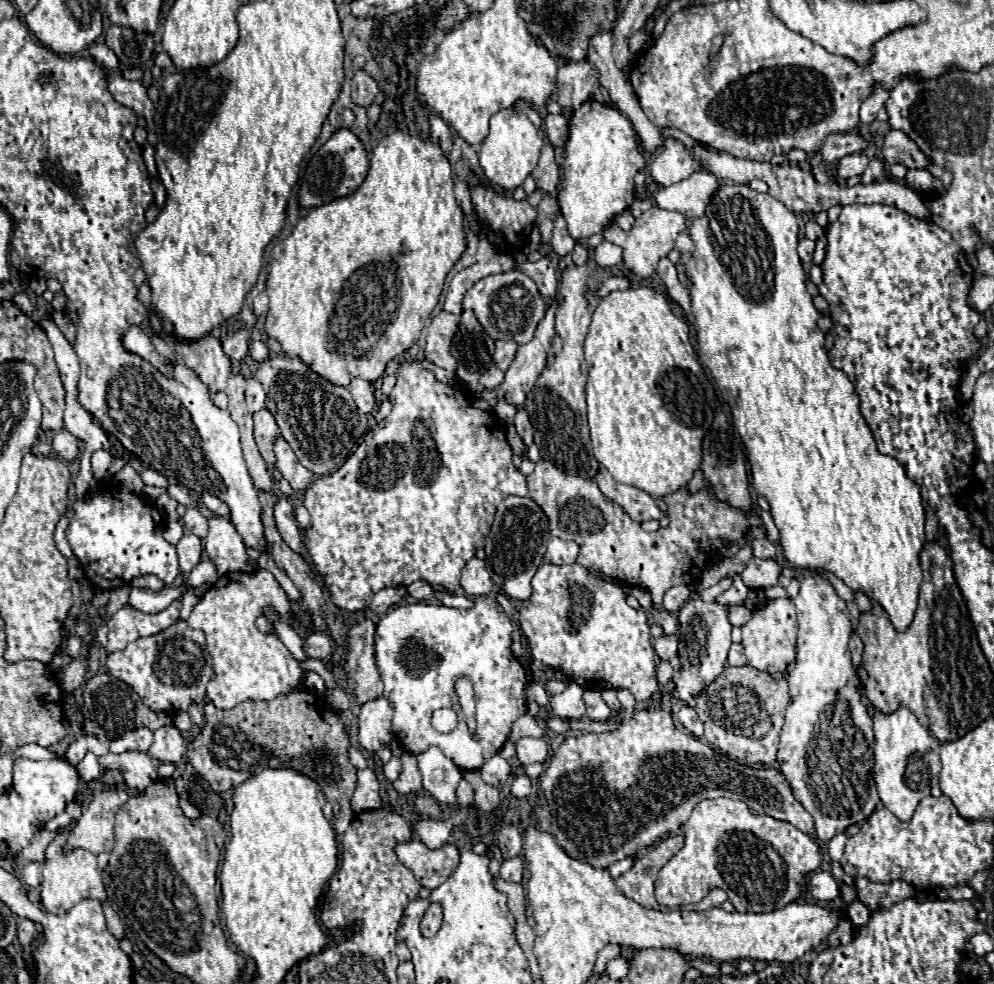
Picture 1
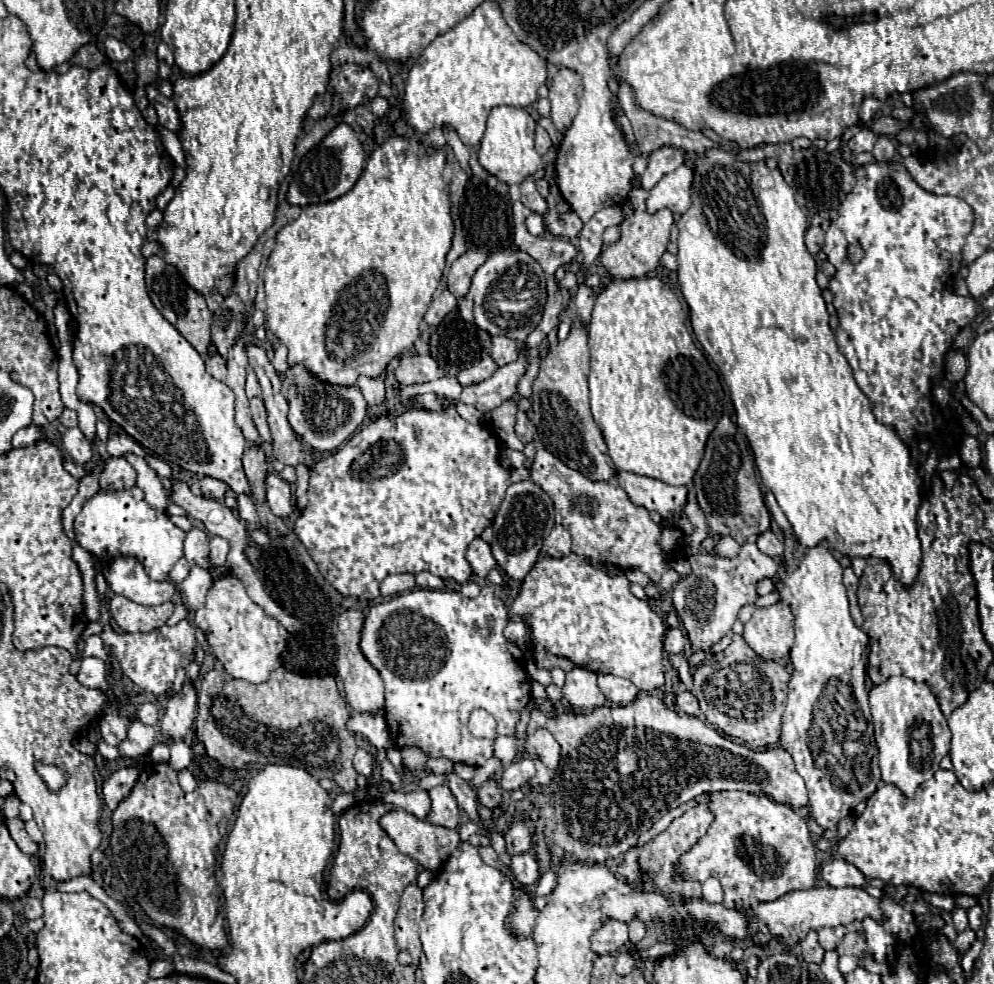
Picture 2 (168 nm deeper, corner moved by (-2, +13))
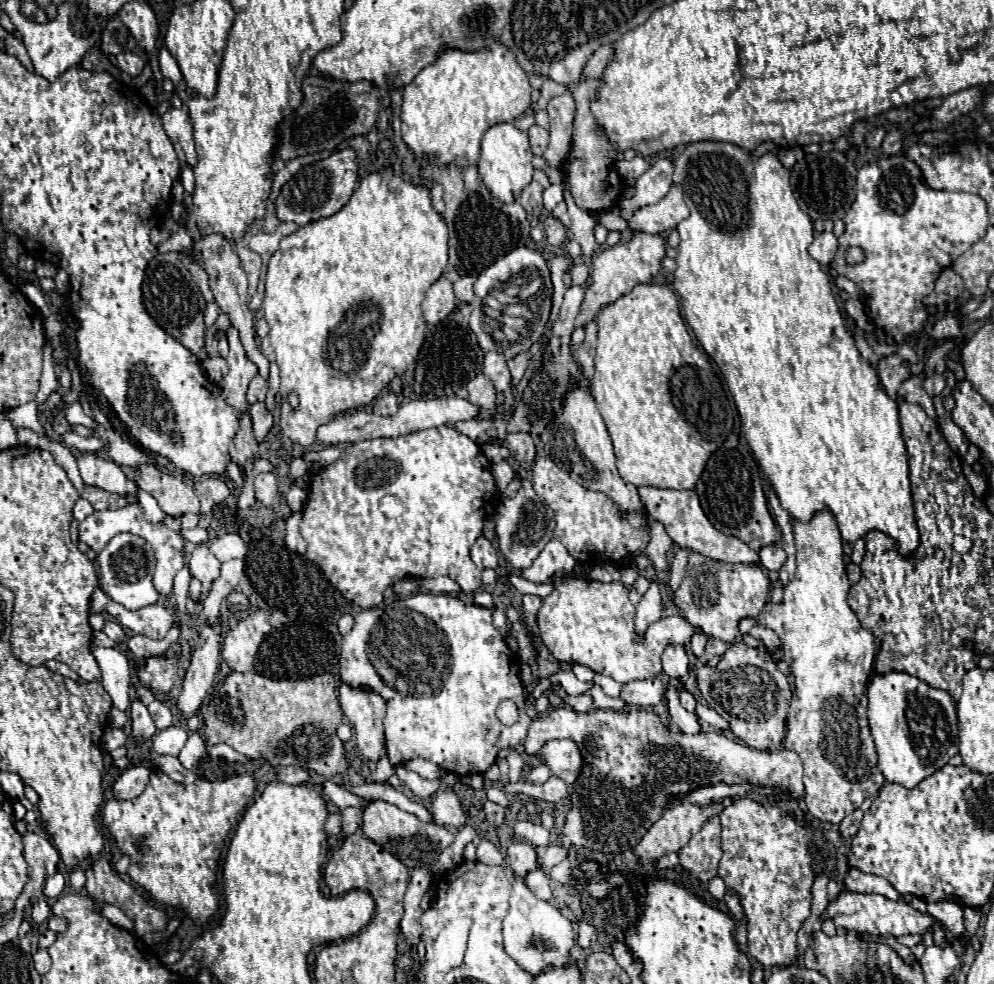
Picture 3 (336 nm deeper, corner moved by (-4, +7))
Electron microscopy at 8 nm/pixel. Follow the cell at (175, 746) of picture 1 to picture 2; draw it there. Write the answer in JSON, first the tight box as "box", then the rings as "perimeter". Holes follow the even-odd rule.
{"box":[160,682,196,740],"perimeter":[[[184,682],[178,694],[172,694],[166,706],[164,716],[160,718],[162,732],[172,740],[182,740],[196,718],[196,686]]]}

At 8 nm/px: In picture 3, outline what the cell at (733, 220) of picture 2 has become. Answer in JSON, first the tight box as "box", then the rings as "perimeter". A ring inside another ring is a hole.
{"box":[674,142,920,556],"perimeter":[[[694,142],[688,144],[674,160],[674,182],[682,186],[684,202],[690,208],[690,216],[678,224],[680,246],[678,246],[678,270],[674,272],[674,288],[682,298],[684,314],[694,330],[694,336],[706,350],[708,358],[716,362],[726,384],[734,396],[734,404],[738,408],[742,420],[742,432],[746,442],[750,444],[760,468],[768,476],[774,492],[780,498],[780,504],[794,520],[808,522],[816,512],[828,510],[834,514],[838,522],[838,530],[842,540],[854,544],[864,538],[870,530],[880,530],[896,542],[900,556],[910,556],[920,546],[920,536],[914,518],[912,492],[908,480],[908,452],[900,434],[898,420],[898,404],[886,392],[878,390],[878,378],[870,362],[866,362],[858,348],[854,346],[854,338],[846,330],[846,320],[840,314],[840,308],[832,296],[830,280],[822,272],[820,264],[808,254],[808,246],[812,244],[812,220],[800,210],[792,188],[790,188],[790,172],[778,162],[774,154],[764,154],[762,158],[752,158],[746,150],[728,144],[728,142]]]}

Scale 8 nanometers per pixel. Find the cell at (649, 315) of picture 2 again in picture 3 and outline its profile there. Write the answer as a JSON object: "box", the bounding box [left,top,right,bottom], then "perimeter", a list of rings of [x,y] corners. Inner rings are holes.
{"box":[592,284,730,490],"perimeter":[[[638,284],[630,294],[618,298],[616,302],[604,306],[600,310],[600,314],[596,316],[596,324],[598,324],[598,344],[596,344],[596,358],[594,358],[594,378],[592,378],[592,396],[596,400],[598,412],[602,414],[602,420],[606,422],[606,428],[610,432],[612,444],[614,444],[614,452],[616,452],[616,464],[618,464],[618,472],[620,476],[634,484],[634,486],[656,486],[656,488],[674,488],[674,490],[692,490],[696,486],[696,480],[700,478],[710,454],[714,450],[718,450],[722,446],[722,442],[728,436],[728,428],[726,428],[726,416],[730,414],[730,406],[728,406],[728,398],[724,394],[722,382],[720,378],[714,374],[710,362],[706,359],[707,354],[698,348],[696,341],[692,340],[684,320],[680,316],[680,306],[678,306],[678,296],[666,288],[666,286],[658,286],[658,284]]]}

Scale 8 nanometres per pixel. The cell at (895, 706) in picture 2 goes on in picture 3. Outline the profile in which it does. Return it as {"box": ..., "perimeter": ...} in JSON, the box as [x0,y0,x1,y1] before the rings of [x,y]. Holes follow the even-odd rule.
{"box":[866,672,958,788],"perimeter":[[[890,672],[884,676],[872,676],[866,696],[868,724],[878,752],[878,768],[888,782],[914,788],[948,764],[958,752],[958,720],[948,692],[930,688],[926,682],[910,674]]]}

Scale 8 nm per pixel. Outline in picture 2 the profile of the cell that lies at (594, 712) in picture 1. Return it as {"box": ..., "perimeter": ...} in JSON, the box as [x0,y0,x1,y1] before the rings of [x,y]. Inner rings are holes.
{"box":[598,674,640,704],"perimeter":[[[600,674],[598,686],[606,694],[606,698],[614,704],[630,704],[640,694],[640,690],[630,680],[610,674]]]}

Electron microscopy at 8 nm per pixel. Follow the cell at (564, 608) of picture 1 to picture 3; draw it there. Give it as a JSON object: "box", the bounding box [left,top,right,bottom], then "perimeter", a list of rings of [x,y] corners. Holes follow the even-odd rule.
{"box":[538,576,696,684],"perimeter":[[[556,576],[554,590],[542,600],[538,612],[538,634],[544,646],[558,662],[582,664],[590,670],[610,676],[620,684],[632,680],[652,680],[662,674],[660,654],[670,644],[688,644],[696,632],[682,616],[660,618],[640,636],[634,628],[634,604],[628,600],[628,588],[622,582],[598,582],[576,576]]]}

